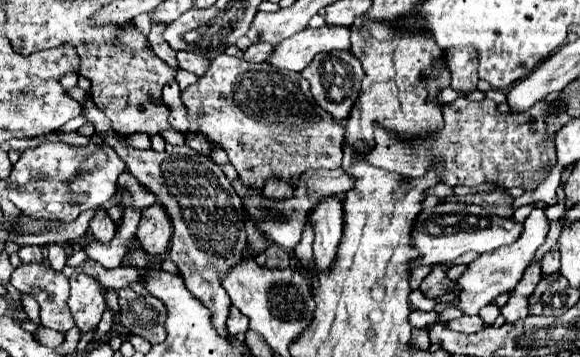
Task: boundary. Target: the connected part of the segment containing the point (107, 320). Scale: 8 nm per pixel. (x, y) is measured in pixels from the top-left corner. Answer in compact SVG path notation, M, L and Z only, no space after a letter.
M107 307L107 309L105 309L105 313L103 313L103 317L101 317L101 323L99 323L99 331L95 333L93 341L101 341L101 339L107 335L107 331L111 329L111 325L113 325L113 311Z

